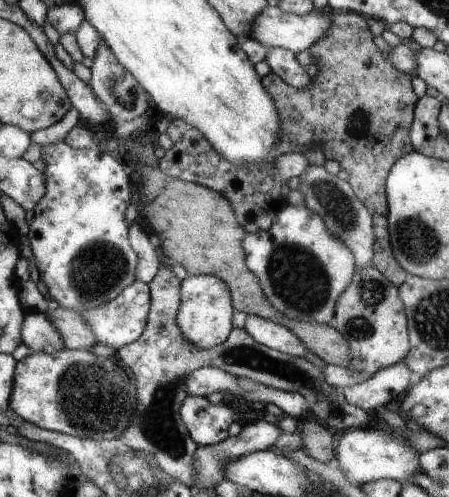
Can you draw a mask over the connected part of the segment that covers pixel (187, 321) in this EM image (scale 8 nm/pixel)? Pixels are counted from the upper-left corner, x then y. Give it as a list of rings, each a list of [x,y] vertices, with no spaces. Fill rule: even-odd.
[[[202,274],[188,276],[181,282],[182,304],[178,308],[177,323],[181,328],[183,338],[199,350],[209,350],[226,342],[232,334],[231,297],[229,288],[217,276]]]

